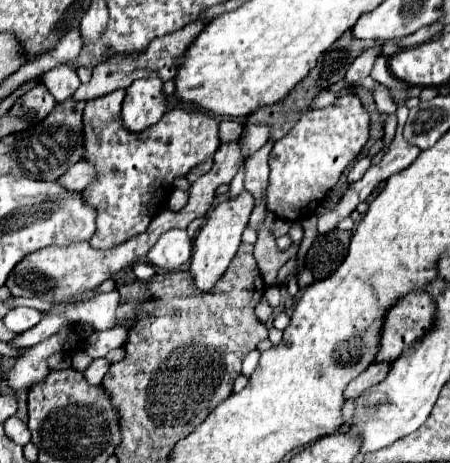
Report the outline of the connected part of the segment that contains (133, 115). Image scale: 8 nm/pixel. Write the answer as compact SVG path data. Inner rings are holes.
M157 73L135 79L125 91L123 99L123 123L129 131L143 131L157 123L167 111L167 95L163 93L163 81Z

